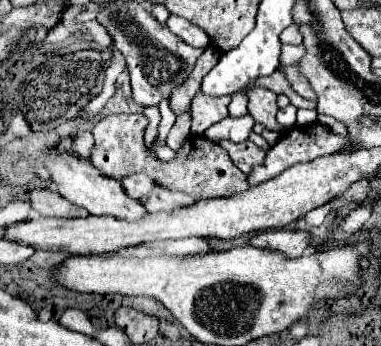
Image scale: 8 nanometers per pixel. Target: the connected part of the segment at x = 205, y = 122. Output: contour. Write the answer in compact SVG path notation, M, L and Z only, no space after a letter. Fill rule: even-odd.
M203 93L195 95L195 101L191 103L193 113L193 135L203 135L205 129L209 129L213 123L227 117L227 105L231 103L231 95L225 97L205 97Z

